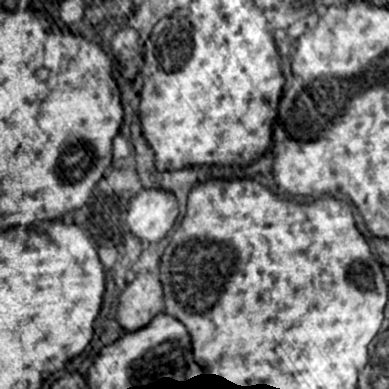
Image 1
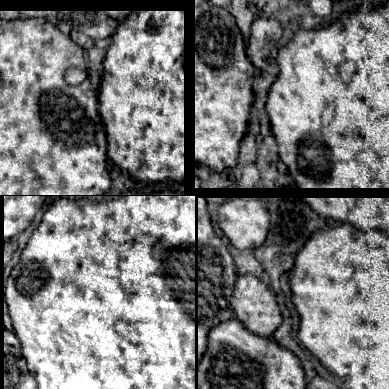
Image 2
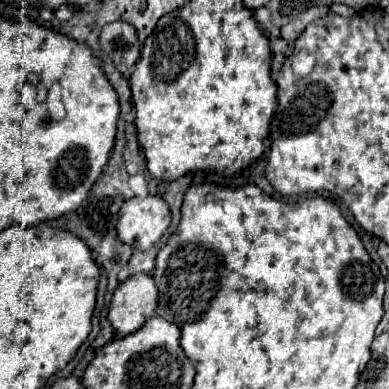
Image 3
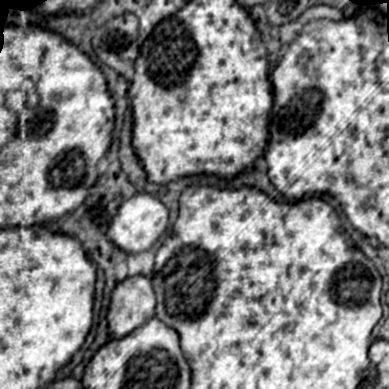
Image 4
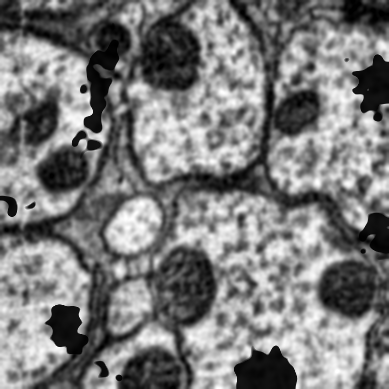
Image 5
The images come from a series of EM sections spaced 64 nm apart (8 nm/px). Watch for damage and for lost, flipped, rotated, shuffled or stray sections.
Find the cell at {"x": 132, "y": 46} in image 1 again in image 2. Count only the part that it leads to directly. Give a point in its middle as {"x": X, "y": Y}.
{"x": 264, "y": 32}

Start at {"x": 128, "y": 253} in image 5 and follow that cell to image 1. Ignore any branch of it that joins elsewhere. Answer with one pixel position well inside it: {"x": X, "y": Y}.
{"x": 152, "y": 213}

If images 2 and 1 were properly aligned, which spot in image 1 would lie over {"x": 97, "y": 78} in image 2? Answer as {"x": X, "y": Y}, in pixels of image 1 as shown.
{"x": 280, "y": 67}

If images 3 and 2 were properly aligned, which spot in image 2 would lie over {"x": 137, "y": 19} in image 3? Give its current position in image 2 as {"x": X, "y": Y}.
{"x": 250, "y": 12}

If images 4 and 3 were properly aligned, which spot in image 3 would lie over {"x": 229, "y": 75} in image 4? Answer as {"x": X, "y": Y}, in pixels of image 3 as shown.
{"x": 229, "y": 75}

